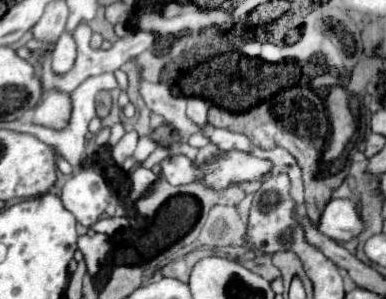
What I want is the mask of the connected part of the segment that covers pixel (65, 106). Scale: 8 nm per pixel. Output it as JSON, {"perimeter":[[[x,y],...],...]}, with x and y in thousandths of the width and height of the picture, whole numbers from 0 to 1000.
{"perimeter":[[[127,308],[111,328],[111,341],[96,355],[91,408],[111,421],[132,421],[132,428],[163,428],[179,401],[179,368],[184,368],[179,314]]]}

